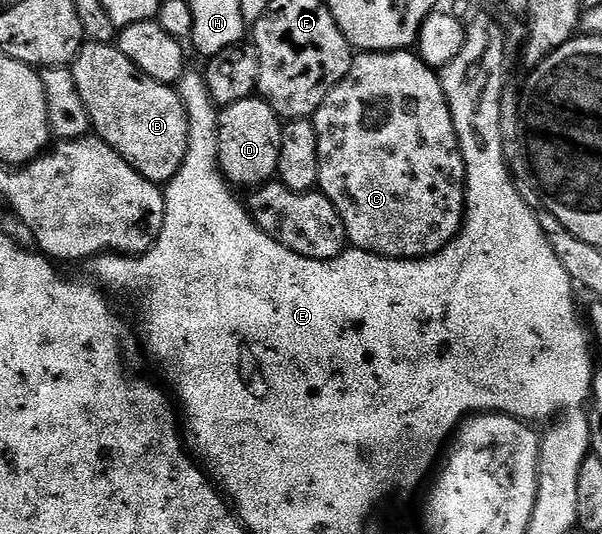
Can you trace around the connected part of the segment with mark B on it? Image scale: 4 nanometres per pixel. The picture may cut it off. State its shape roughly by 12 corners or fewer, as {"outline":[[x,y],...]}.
{"outline":[[113,44],[71,65],[92,131],[152,184],[183,166],[187,110]]}

